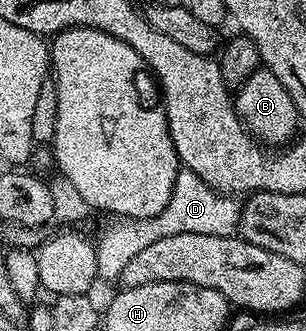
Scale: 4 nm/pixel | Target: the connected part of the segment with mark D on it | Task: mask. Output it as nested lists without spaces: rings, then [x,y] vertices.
[[[182,167],[175,178],[175,186],[171,190],[171,202],[167,202],[167,206],[159,214],[155,214],[146,220],[131,220],[128,218],[117,218],[101,232],[101,237],[96,237],[97,246],[97,274],[102,281],[114,280],[120,281],[123,274],[123,266],[127,266],[127,262],[131,262],[131,258],[135,258],[135,254],[139,254],[147,246],[151,246],[151,242],[159,242],[159,238],[171,238],[171,234],[215,234],[216,236],[231,236],[237,232],[239,226],[239,218],[241,217],[241,204],[238,203],[232,195],[216,192],[211,186],[207,186],[207,182],[203,182],[203,178],[199,178],[199,174],[195,174],[191,169]]]

